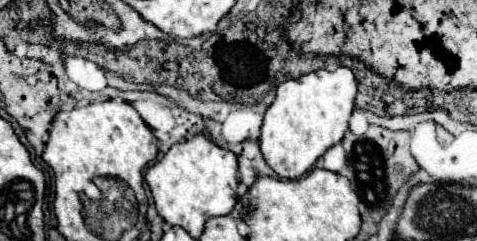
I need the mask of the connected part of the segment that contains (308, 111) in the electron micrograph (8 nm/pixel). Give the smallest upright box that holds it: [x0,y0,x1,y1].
[261,67,357,179]

